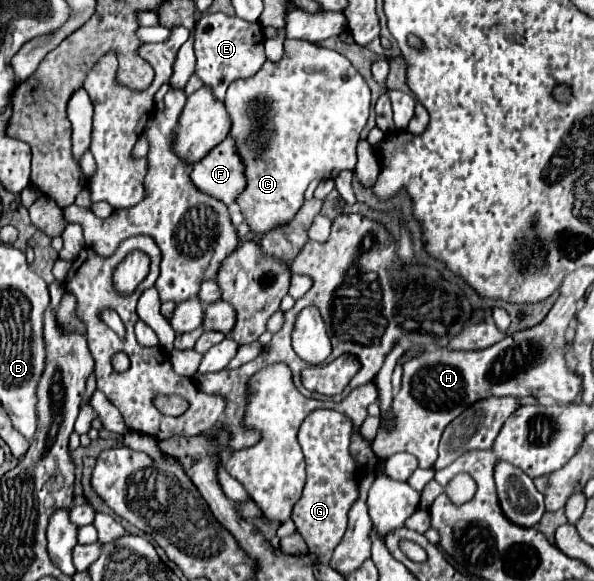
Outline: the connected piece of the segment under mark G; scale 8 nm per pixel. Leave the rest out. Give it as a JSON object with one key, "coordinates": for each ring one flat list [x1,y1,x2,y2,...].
{"coordinates":[[316,409,314,413,310,413,298,431,298,441,306,459,308,479,302,497,294,507,292,521,296,523,298,533,304,537,310,557,316,563,330,561,334,547,340,543,346,531,348,509,358,497,360,471,356,469,348,451,350,431,352,421,346,415,328,409]]}

